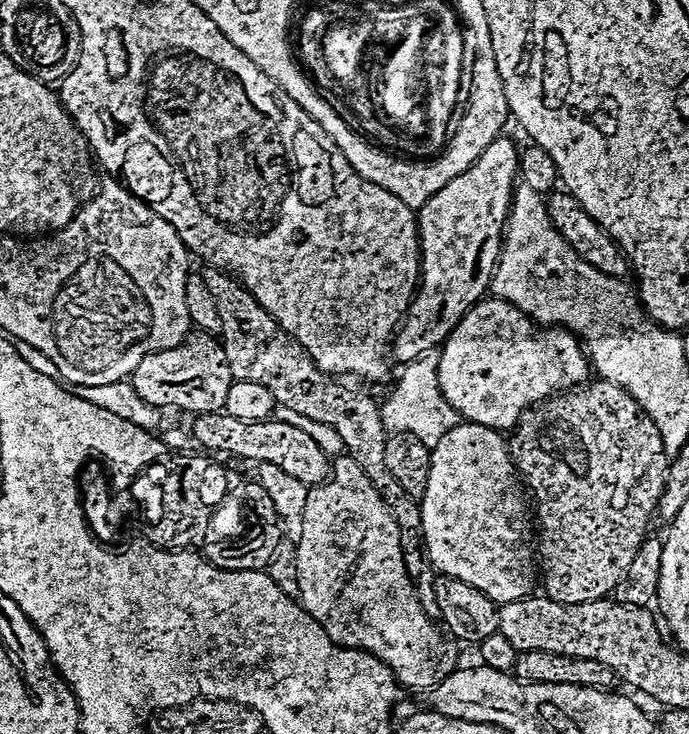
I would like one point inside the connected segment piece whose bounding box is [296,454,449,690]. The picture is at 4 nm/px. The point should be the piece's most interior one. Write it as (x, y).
(351, 578)

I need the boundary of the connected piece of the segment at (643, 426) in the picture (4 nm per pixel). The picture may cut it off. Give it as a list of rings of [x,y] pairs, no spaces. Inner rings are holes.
[[[592,378],[583,384],[557,391],[525,408],[515,428],[511,429],[507,446],[516,464],[517,473],[534,501],[534,524],[538,529],[538,580],[541,585],[544,583],[543,595],[563,604],[581,604],[605,599],[615,589],[626,566],[630,566],[634,554],[638,554],[638,546],[650,532],[648,523],[656,516],[656,507],[664,489],[664,479],[668,476],[670,463],[670,457],[662,446],[662,436],[658,434],[658,428],[642,410],[642,406],[638,406],[638,402],[634,402],[634,398],[630,398],[630,394],[622,390],[622,386],[614,386],[614,382],[609,380]]]

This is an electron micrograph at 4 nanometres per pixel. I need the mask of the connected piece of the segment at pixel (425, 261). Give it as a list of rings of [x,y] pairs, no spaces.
[[[501,134],[472,165],[450,178],[419,208],[420,279],[390,341],[393,361],[406,365],[439,349],[463,316],[485,299],[500,256],[512,190],[518,183],[517,166],[518,144],[508,134]]]

